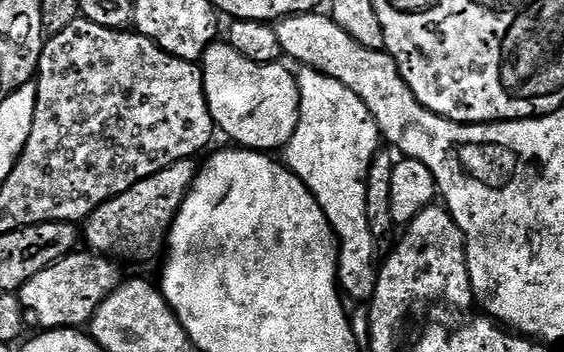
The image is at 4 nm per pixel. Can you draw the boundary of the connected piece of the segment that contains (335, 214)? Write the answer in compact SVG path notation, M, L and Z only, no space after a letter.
M302 67L300 71L296 73L301 99L299 122L295 126L295 134L283 149L283 163L307 185L313 197L319 202L323 214L327 214L327 222L333 228L337 241L337 283L340 291L348 299L350 296L353 300L367 302L375 294L379 267L377 261L379 241L367 226L367 174L383 137L377 128L375 118L367 110L359 94L347 90L343 82L317 72L314 68Z

